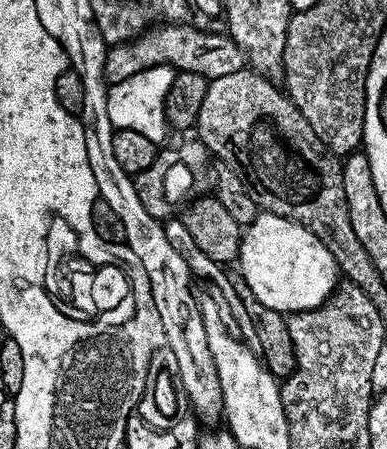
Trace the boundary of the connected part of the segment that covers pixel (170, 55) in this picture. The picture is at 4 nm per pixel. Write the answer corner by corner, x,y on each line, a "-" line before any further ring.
166,22
155,31
151,29
125,43
110,46
105,53
105,82
112,85
119,81
127,81
127,77
135,77
135,73
143,73
143,69
152,67
171,67
178,72
199,73
206,79
227,77
231,73
246,70
245,50
228,34
216,35
213,31
200,31
191,27
188,22

